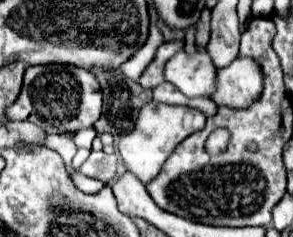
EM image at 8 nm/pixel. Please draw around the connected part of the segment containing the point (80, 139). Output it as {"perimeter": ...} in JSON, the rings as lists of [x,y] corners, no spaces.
{"perimeter":[[[90,127],[90,129],[80,129],[80,131],[74,133],[74,143],[76,143],[77,147],[86,147],[86,149],[90,149],[94,137],[96,137],[96,131],[94,131],[92,127]]]}

